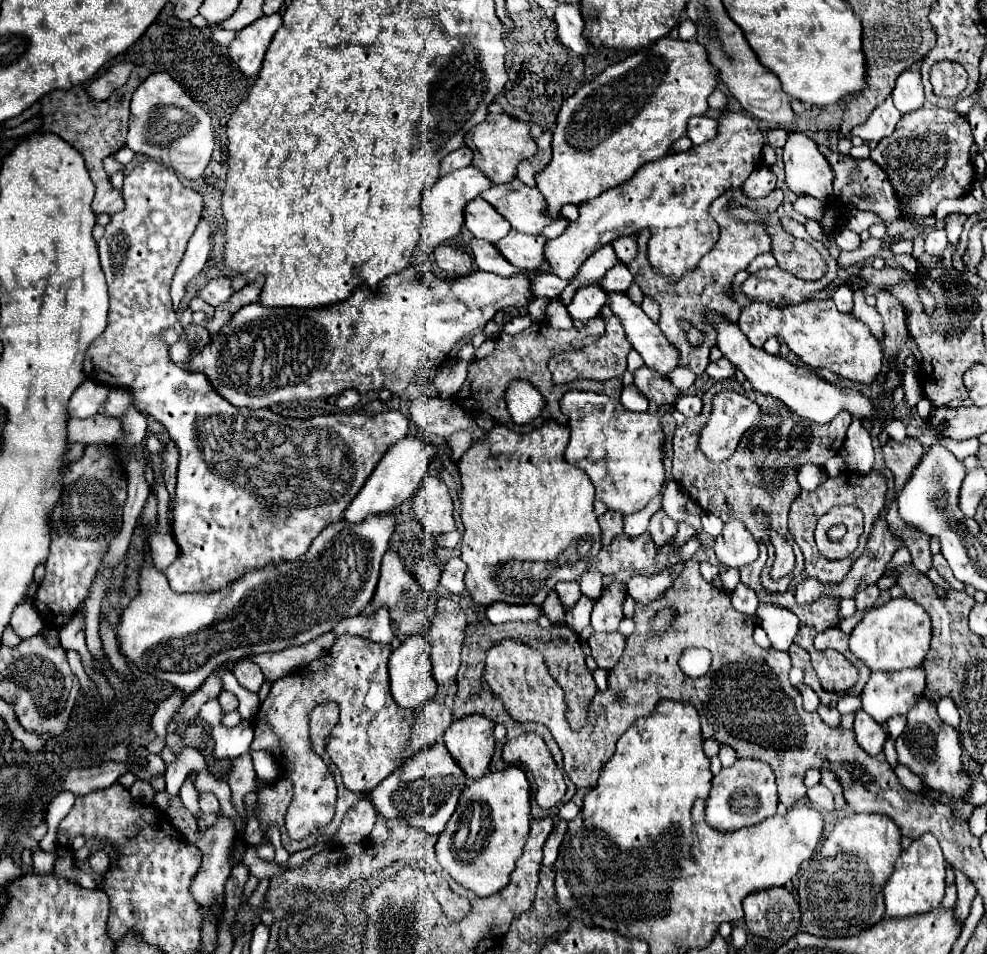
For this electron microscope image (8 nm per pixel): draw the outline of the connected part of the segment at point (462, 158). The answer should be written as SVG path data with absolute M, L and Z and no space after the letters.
M461 146L459 150L447 154L447 156L441 160L441 176L443 176L443 174L449 174L449 172L453 172L453 170L457 170L457 168L469 166L471 160L473 160L471 150L469 150L467 146Z

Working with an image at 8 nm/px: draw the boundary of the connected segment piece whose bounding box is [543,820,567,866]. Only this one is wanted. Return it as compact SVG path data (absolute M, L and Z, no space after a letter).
M557 820L547 842L545 842L545 848L543 848L543 864L545 866L553 866L553 862L557 860L557 854L559 854L559 846L563 842L563 836L567 832L567 822L565 820Z

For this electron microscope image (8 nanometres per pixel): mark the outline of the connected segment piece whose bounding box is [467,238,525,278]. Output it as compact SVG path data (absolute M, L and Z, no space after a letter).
M471 238L467 242L467 246L471 248L471 254L475 258L475 264L479 266L479 270L485 272L493 272L493 274L501 274L501 276L509 276L509 274L519 274L525 270L517 270L515 266L509 266L509 262L505 262L505 258L501 258L501 254L497 254L497 250L493 250L491 242L485 240L477 240Z

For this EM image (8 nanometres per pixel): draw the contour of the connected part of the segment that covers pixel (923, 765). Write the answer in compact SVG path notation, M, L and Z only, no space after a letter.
M925 694L915 702L915 706L907 714L907 726L903 734L895 740L899 762L905 764L913 774L917 774L923 784L931 790L961 796L969 790L971 778L967 772L959 774L961 768L961 744L959 744L959 730L945 724L937 714L937 702L927 698Z

